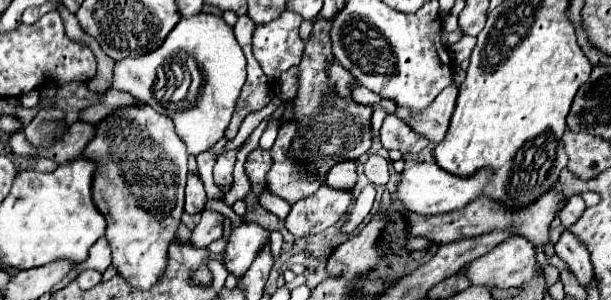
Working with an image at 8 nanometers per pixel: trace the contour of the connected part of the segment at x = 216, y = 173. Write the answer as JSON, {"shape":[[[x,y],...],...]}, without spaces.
{"shape":[[[231,149],[227,153],[223,153],[215,167],[213,167],[213,179],[215,185],[219,187],[224,193],[228,192],[233,185],[233,169],[236,162],[236,155],[239,149]]]}

